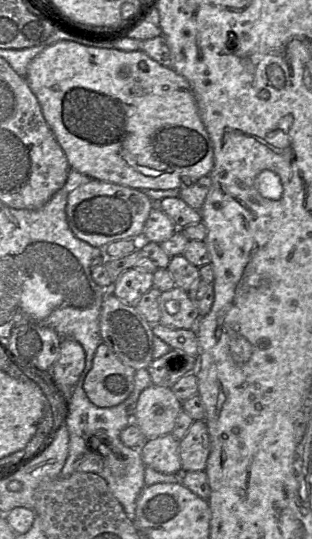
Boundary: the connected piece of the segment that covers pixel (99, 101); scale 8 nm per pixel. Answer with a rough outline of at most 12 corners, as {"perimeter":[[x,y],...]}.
{"perimeter":[[59,41],[26,81],[71,170],[134,189],[210,174],[187,80]]}

